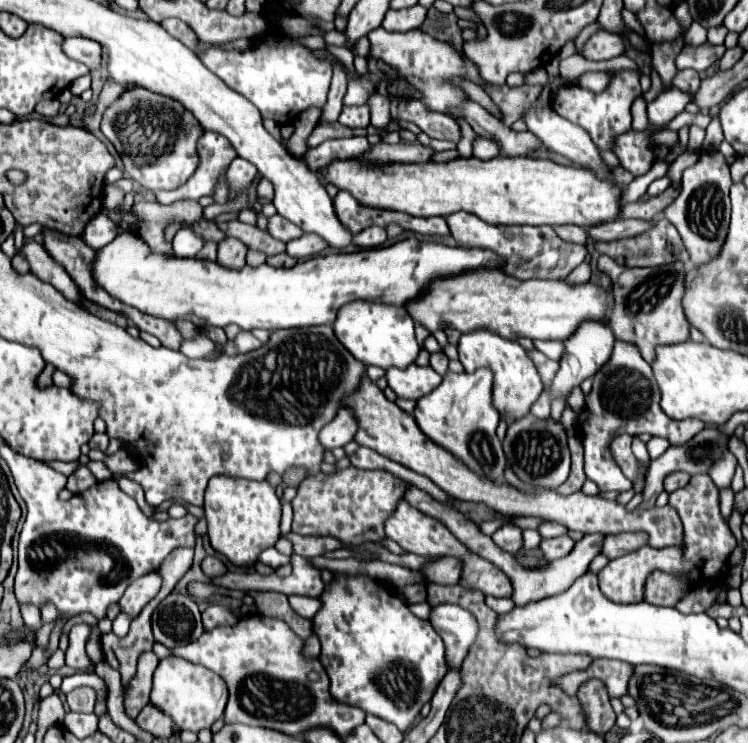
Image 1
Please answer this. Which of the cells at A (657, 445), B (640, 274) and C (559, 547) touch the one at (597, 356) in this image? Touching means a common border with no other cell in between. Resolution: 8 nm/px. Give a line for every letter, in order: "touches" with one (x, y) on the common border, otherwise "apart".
A: apart
B: touches (612, 332)
C: apart

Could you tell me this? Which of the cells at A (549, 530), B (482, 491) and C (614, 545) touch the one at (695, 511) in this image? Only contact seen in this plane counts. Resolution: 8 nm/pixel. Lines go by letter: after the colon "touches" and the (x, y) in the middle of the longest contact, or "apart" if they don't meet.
A: apart
B: touches (682, 531)
C: touches (627, 552)

